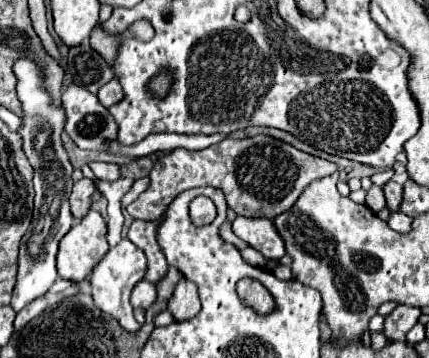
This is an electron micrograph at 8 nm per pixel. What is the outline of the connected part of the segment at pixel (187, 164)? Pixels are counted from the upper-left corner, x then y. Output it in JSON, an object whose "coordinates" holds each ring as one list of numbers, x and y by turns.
{"coordinates":[[265,134,243,140,225,138,205,150,175,148,173,152,163,154,149,174,147,190,141,192,139,198,127,206,127,212,133,218,155,220,167,210,167,206,179,192,195,186,215,186,225,192,227,204,237,214,275,218,277,214,289,210,313,180,329,176,333,172,337,172,337,166,333,162,301,152,287,142]]}

